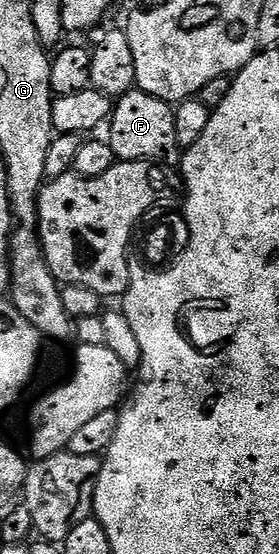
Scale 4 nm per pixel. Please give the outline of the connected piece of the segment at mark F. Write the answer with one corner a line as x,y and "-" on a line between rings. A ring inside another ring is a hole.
132,90
118,97
109,117
111,140
109,147
115,152
116,161
141,160
148,166
155,164
175,164
181,160
181,149
177,142
177,122
175,108
161,98

